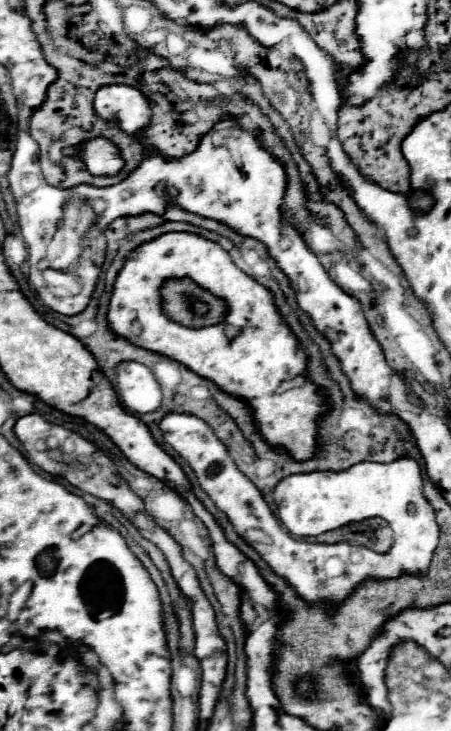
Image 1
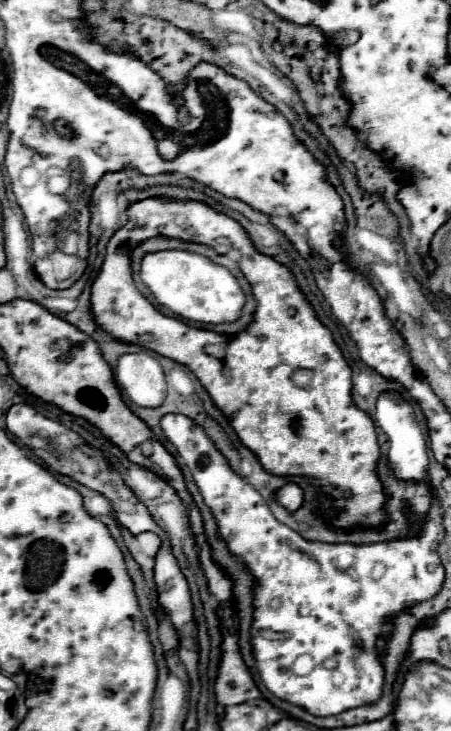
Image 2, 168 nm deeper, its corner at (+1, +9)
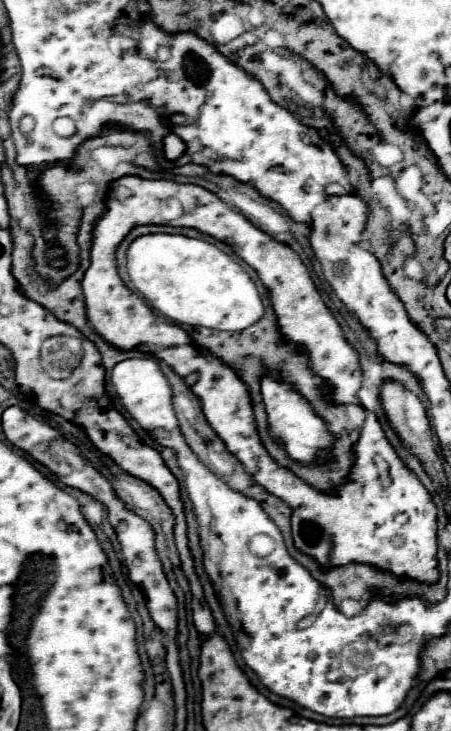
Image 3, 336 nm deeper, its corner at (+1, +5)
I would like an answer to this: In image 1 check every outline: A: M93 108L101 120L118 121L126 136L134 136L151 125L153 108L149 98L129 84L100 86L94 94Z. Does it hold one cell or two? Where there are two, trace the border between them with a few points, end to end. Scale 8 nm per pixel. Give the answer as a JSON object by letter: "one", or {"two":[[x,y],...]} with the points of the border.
{"A":"one"}

